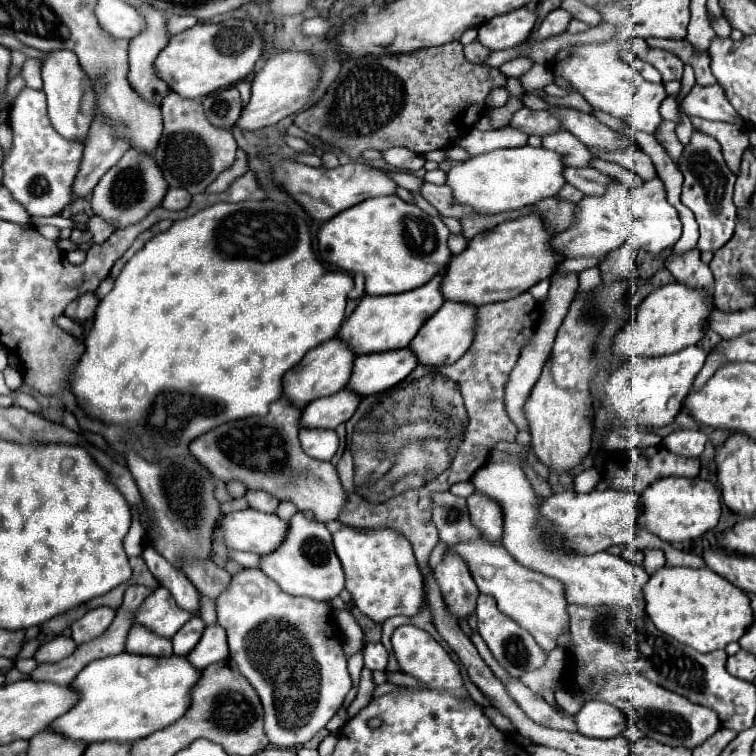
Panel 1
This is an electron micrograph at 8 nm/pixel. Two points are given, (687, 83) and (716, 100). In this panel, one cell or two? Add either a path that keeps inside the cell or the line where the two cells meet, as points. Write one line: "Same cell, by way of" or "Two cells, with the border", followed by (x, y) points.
Two cells, with the border (683, 112), (683, 100), (686, 98), (686, 95), (688, 95), (688, 93), (690, 93), (690, 91), (694, 88), (695, 84)

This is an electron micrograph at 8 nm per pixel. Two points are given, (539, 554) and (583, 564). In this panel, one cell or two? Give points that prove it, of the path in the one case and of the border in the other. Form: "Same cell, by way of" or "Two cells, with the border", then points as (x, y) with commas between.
Same cell, by way of (561, 558)

